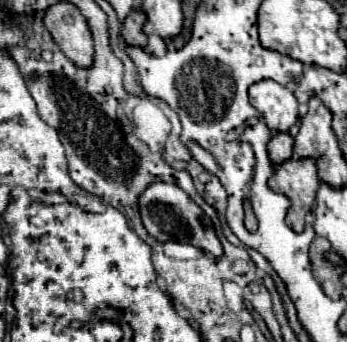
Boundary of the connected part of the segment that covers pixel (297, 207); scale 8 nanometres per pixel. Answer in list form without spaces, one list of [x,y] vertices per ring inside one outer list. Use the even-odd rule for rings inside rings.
[[[288,159],[276,167],[276,173],[270,177],[268,185],[290,199],[290,209],[286,223],[294,231],[304,229],[304,217],[310,213],[320,187],[314,159]]]

